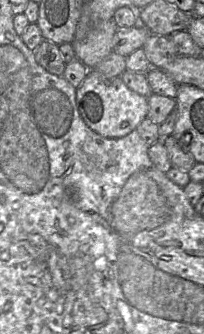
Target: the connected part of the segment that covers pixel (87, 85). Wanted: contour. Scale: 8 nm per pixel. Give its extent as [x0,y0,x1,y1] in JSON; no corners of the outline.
[77,70,148,138]

